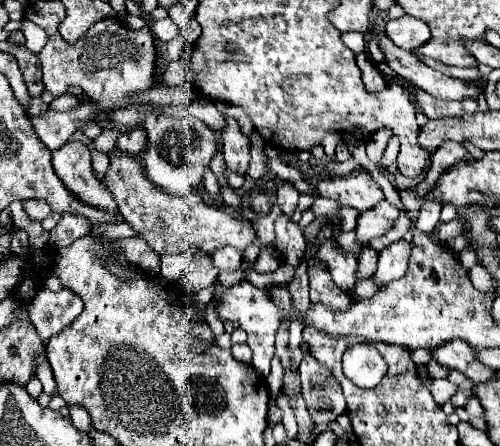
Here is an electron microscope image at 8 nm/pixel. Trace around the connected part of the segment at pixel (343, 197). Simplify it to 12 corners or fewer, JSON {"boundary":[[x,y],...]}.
{"boundary":[[366,170],[316,184],[320,196],[358,212],[384,200]]}

